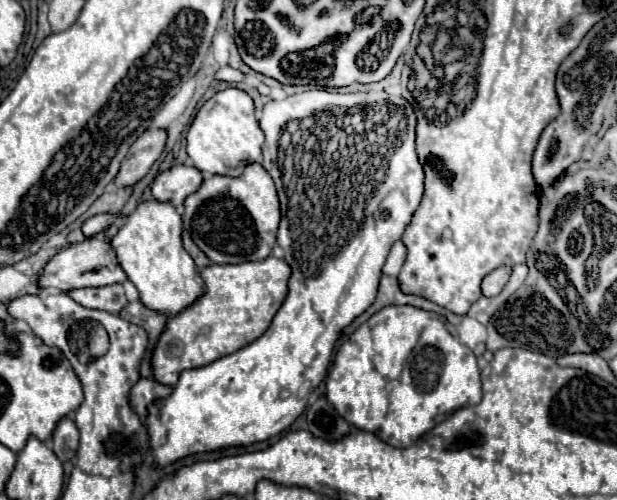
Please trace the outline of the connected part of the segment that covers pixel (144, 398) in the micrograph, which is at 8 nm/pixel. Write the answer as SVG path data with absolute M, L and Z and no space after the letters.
M141 378L129 392L129 404L131 404L133 412L137 412L139 418L145 418L147 416L147 406L153 400L165 398L169 394L171 394L169 386L159 384L155 380L149 380L149 378Z

